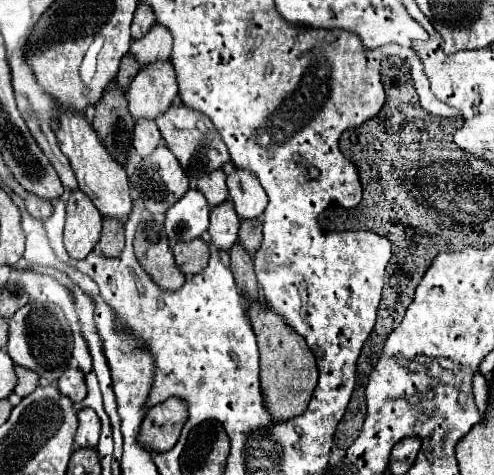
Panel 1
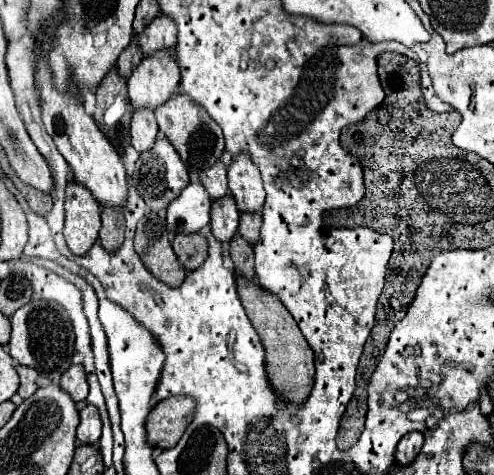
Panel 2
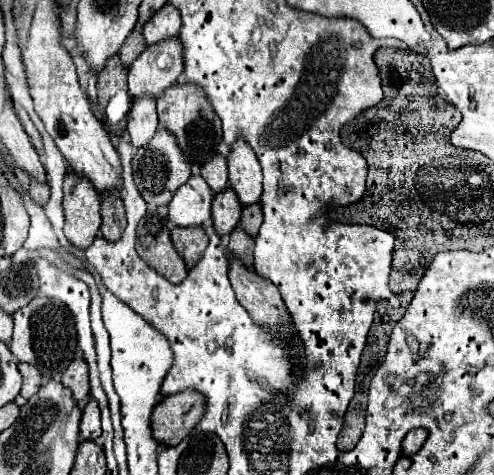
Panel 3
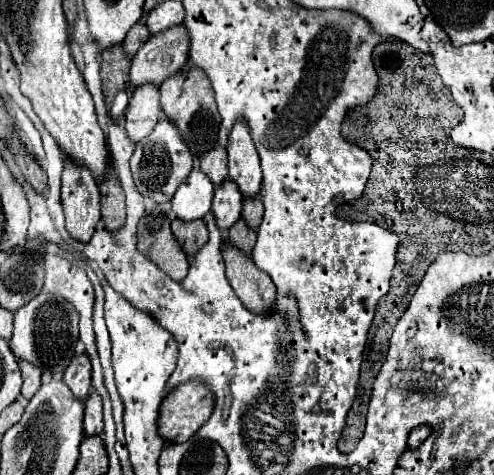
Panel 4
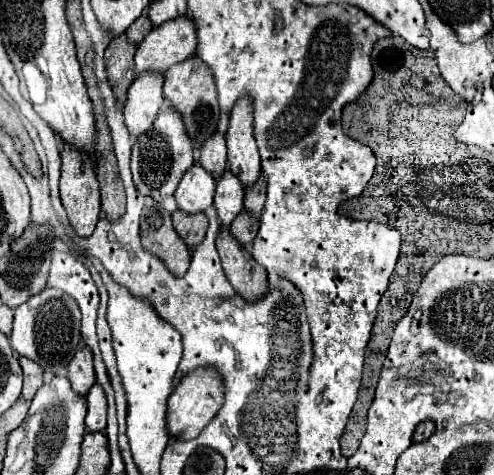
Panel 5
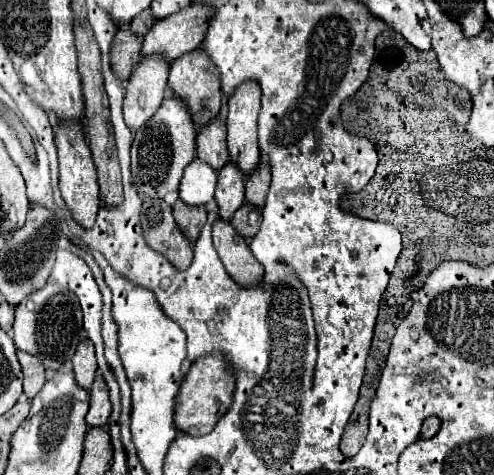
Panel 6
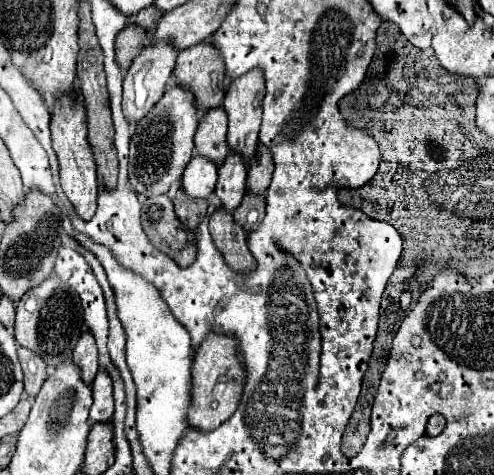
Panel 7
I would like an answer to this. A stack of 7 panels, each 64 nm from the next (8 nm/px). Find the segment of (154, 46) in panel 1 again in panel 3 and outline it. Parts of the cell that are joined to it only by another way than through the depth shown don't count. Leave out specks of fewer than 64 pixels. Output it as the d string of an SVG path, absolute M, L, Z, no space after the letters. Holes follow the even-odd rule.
M164 6L162 10L158 10L142 28L144 32L144 40L146 46L152 46L160 40L168 40L168 38L176 38L180 32L180 14L176 8L172 6Z

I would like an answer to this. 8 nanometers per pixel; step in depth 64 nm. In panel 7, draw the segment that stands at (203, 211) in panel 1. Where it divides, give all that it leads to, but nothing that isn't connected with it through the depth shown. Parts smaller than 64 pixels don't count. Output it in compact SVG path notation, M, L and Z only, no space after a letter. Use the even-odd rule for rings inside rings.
M196 154L188 162L188 168L184 170L182 190L186 192L186 196L196 200L208 198L216 188L216 180L218 180L218 166L208 158Z

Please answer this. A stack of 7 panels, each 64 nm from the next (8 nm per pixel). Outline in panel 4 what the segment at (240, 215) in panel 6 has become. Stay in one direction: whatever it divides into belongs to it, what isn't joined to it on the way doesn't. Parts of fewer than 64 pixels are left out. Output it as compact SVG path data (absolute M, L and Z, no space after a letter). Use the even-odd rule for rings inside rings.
M238 220L230 230L228 230L228 242L238 248L240 252L244 252L246 256L250 256L254 242L256 242L256 232L250 230L242 220Z

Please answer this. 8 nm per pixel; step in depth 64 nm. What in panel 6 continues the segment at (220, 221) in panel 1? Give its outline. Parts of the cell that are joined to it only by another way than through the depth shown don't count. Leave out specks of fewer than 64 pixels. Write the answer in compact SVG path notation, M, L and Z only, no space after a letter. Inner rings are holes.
M226 164L220 170L214 198L222 220L230 220L234 212L244 204L244 176L234 164Z

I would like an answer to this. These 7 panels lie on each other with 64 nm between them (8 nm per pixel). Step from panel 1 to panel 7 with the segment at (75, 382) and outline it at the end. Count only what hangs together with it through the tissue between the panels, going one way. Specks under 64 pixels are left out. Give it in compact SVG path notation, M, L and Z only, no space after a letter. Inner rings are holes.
M90 332L82 334L74 348L74 364L82 372L82 380L90 384L98 372L98 350Z

